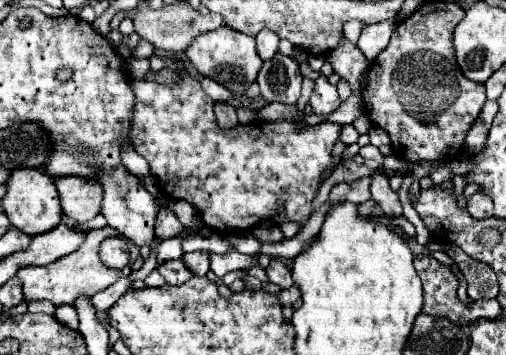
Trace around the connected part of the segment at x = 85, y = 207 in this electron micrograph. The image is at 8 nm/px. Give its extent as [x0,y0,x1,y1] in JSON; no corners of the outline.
[56,175,104,223]

